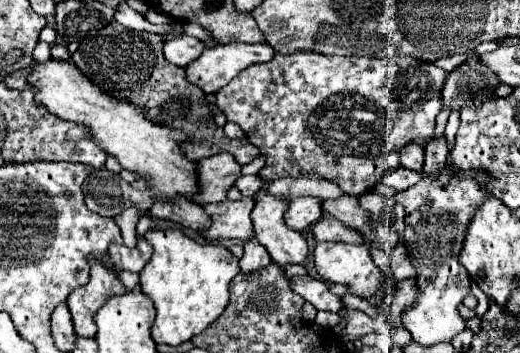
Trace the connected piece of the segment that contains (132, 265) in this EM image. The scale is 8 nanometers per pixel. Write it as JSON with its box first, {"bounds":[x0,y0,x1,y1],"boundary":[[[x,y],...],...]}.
{"bounds":[109,238,151,272],"boundary":[[[143,238],[137,240],[135,248],[127,248],[123,244],[113,242],[109,244],[109,254],[117,268],[123,268],[129,272],[141,272],[145,262],[151,258],[151,246]]]}

